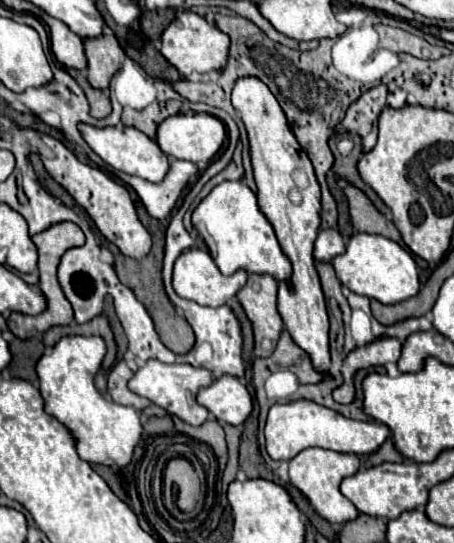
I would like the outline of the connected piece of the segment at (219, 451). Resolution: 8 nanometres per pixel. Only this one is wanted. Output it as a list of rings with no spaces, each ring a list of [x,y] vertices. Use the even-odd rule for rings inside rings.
[[[172,417],[172,421],[174,421],[174,427],[180,433],[190,435],[190,437],[194,437],[194,439],[198,439],[198,441],[202,441],[202,443],[212,447],[212,451],[214,451],[214,455],[218,459],[218,471],[222,473],[224,467],[226,467],[226,459],[228,459],[228,455],[226,455],[226,441],[224,441],[224,429],[216,421],[206,421],[200,427],[186,425],[178,417]]]

